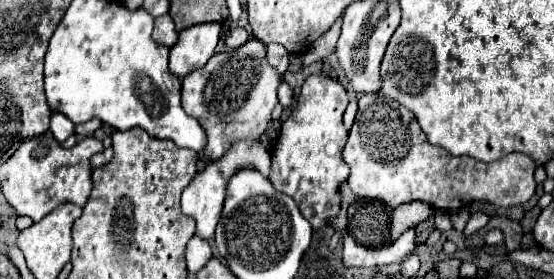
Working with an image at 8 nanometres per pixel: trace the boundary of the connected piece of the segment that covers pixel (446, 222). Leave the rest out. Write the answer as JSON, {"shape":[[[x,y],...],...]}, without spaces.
{"shape":[[[435,210],[434,214],[434,223],[437,229],[440,231],[448,231],[453,229],[453,225],[449,219],[447,212],[442,212],[440,210]]]}

